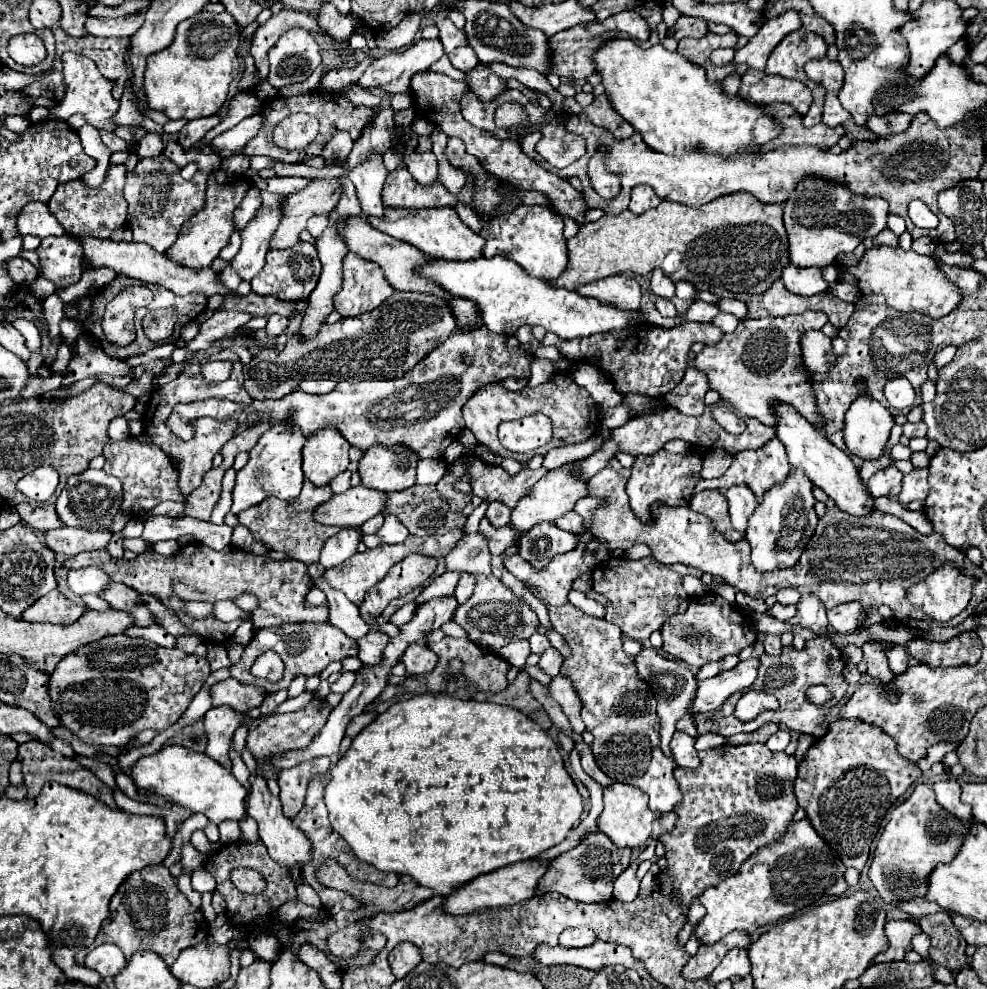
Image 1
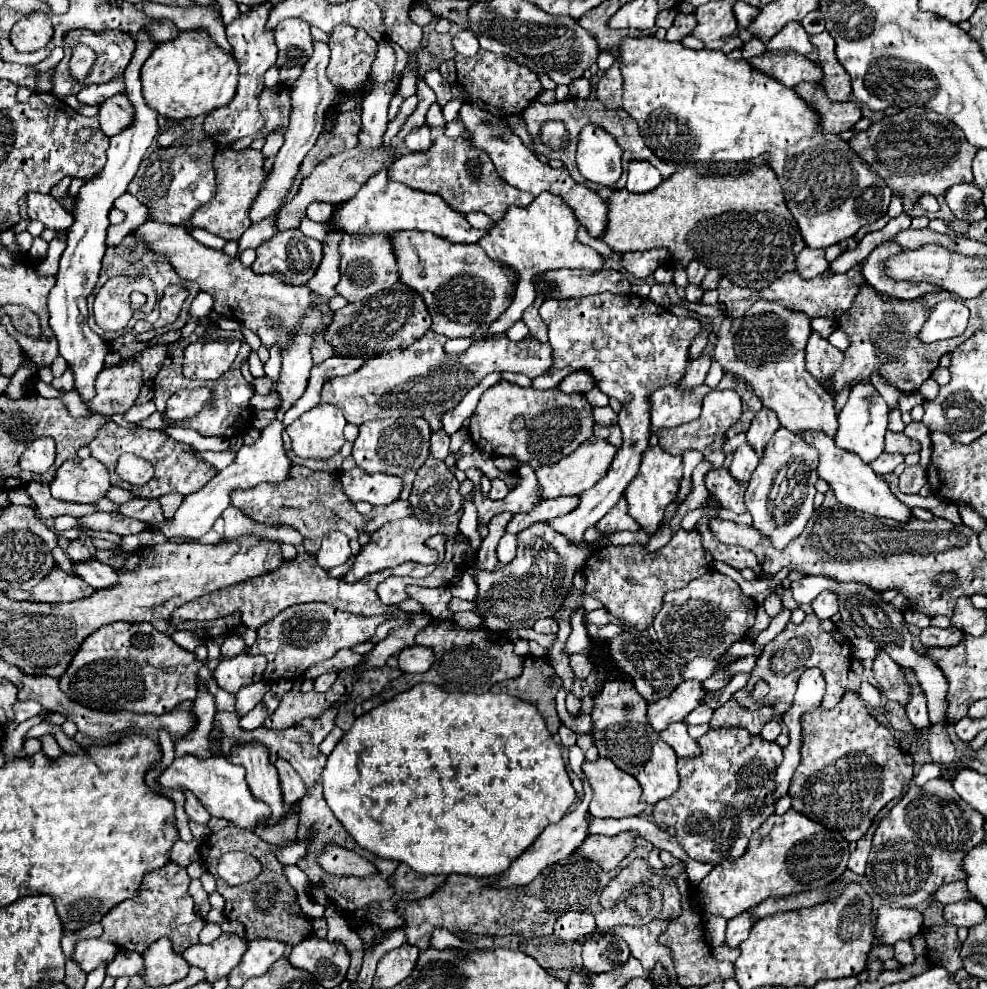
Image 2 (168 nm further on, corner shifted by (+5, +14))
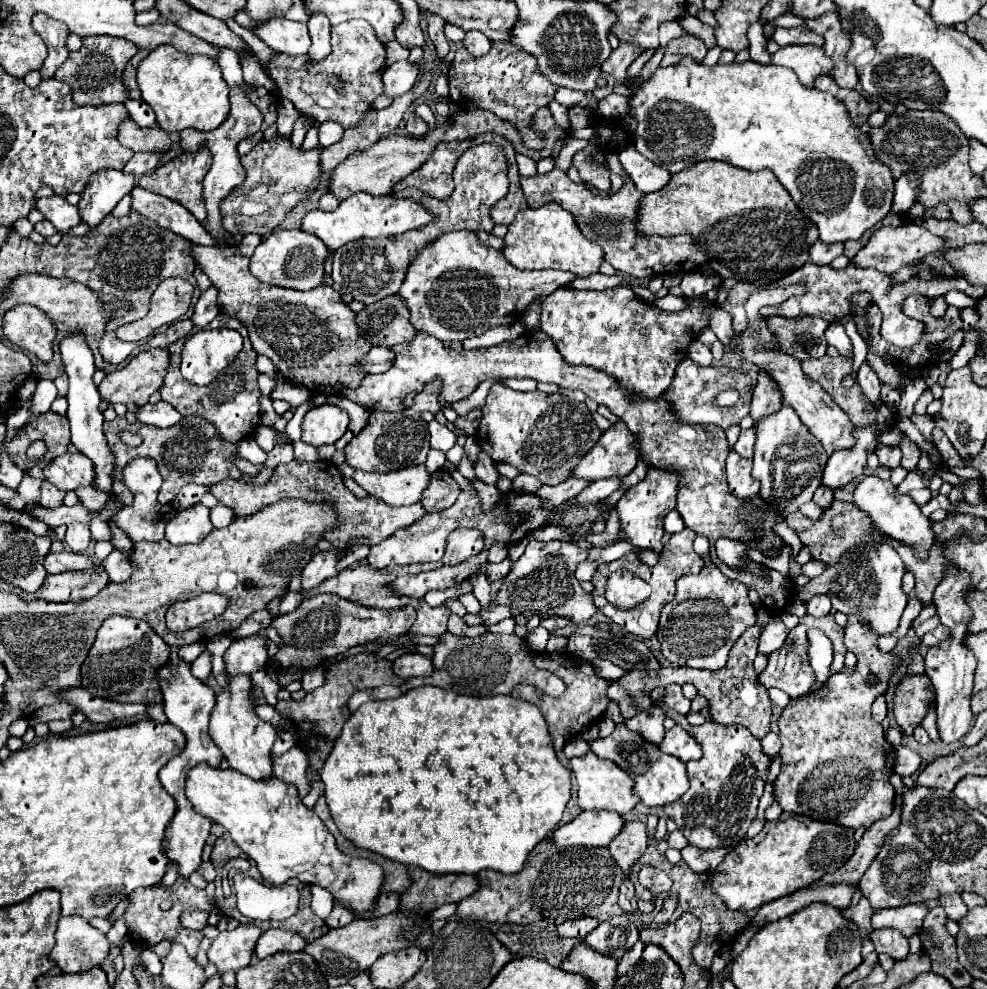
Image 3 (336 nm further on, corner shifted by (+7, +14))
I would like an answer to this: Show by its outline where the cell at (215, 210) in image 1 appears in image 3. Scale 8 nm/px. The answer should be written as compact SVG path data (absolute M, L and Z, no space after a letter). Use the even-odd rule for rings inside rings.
M276 134L272 140L260 140L240 158L242 166L246 168L246 180L222 202L220 210L224 216L224 228L230 234L254 232L260 236L266 236L278 228L298 202L308 200L316 192L318 176L322 174L320 154L320 146L312 150L294 148L290 140L282 138L280 134Z

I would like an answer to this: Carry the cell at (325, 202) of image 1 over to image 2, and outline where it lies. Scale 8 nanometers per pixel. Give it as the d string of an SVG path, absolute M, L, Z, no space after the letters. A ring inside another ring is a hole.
M352 148L350 152L342 152L336 156L326 158L322 164L318 164L314 168L314 172L302 180L298 194L280 208L278 212L278 222L276 222L276 230L284 232L290 228L298 228L300 220L306 216L306 206L310 202L330 202L330 204L340 204L350 200L360 188L362 184L374 174L378 172L382 166L390 168L390 162L394 160L394 148L380 148L380 150L370 150L370 154L362 154L362 150Z

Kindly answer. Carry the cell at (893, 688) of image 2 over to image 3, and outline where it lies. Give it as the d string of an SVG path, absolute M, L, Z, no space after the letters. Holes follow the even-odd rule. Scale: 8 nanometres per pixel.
M906 676L896 688L894 716L904 734L912 734L934 702L928 676Z

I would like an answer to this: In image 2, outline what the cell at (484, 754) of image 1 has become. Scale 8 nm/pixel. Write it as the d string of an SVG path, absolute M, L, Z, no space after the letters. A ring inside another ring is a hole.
M420 682L406 692L400 692L392 700L376 706L374 710L358 716L354 726L342 736L342 740L328 756L328 762L322 770L322 786L330 810L342 822L346 832L358 842L358 846L370 850L378 858L404 862L418 874L466 874L476 878L504 872L510 866L510 862L518 858L518 854L522 854L522 850L526 850L548 824L562 820L562 816L576 800L576 792L572 788L572 782L566 774L566 766L562 760L562 750L554 742L552 734L546 730L544 718L534 704L514 698L510 694L486 692L478 696L478 694L446 692L428 682Z

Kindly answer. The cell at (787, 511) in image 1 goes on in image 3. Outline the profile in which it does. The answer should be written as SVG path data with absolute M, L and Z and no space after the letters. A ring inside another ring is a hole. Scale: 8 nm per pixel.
M782 406L780 410L758 420L752 476L762 484L762 498L766 498L784 516L796 512L804 502L812 500L814 490L820 486L826 460L826 450L808 432L792 406Z

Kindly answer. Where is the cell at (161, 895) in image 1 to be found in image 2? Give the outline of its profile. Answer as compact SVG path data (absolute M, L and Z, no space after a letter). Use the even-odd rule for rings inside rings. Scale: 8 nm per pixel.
M166 862L162 868L152 870L150 874L144 874L142 886L138 888L138 894L130 900L120 902L102 918L102 936L100 940L112 942L122 950L138 952L146 950L146 946L162 936L170 938L174 944L174 950L178 954L199 942L199 934L205 926L205 919L194 912L192 896L188 894L190 876L186 874L184 866L178 866L174 862Z

